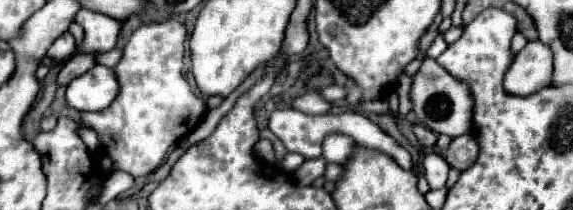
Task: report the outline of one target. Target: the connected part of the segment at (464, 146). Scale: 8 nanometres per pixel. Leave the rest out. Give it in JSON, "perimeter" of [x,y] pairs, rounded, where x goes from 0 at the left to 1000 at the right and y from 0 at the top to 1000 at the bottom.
{"perimeter":[[[803,648],[803,657],[789,667],[785,705],[775,733],[778,771],[799,810],[820,800],[827,781],[831,743],[834,743],[834,686],[827,686],[824,648]]]}

